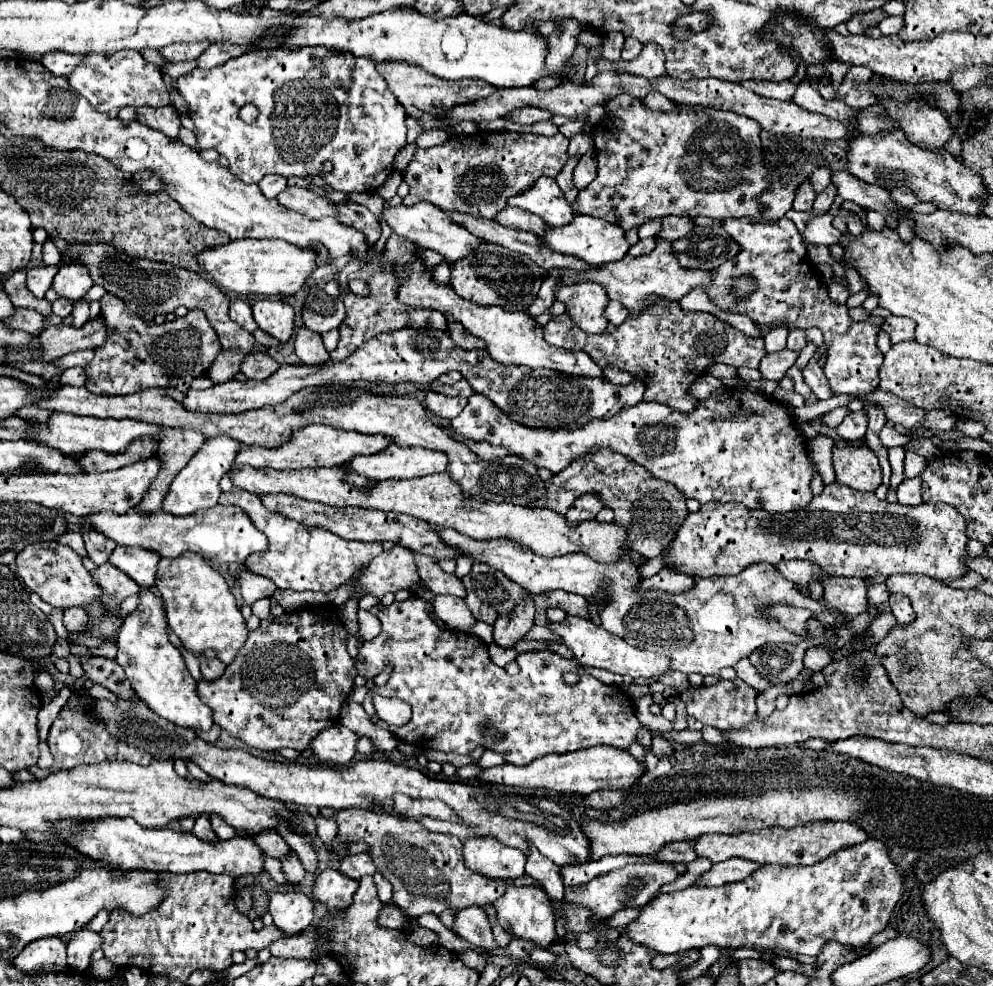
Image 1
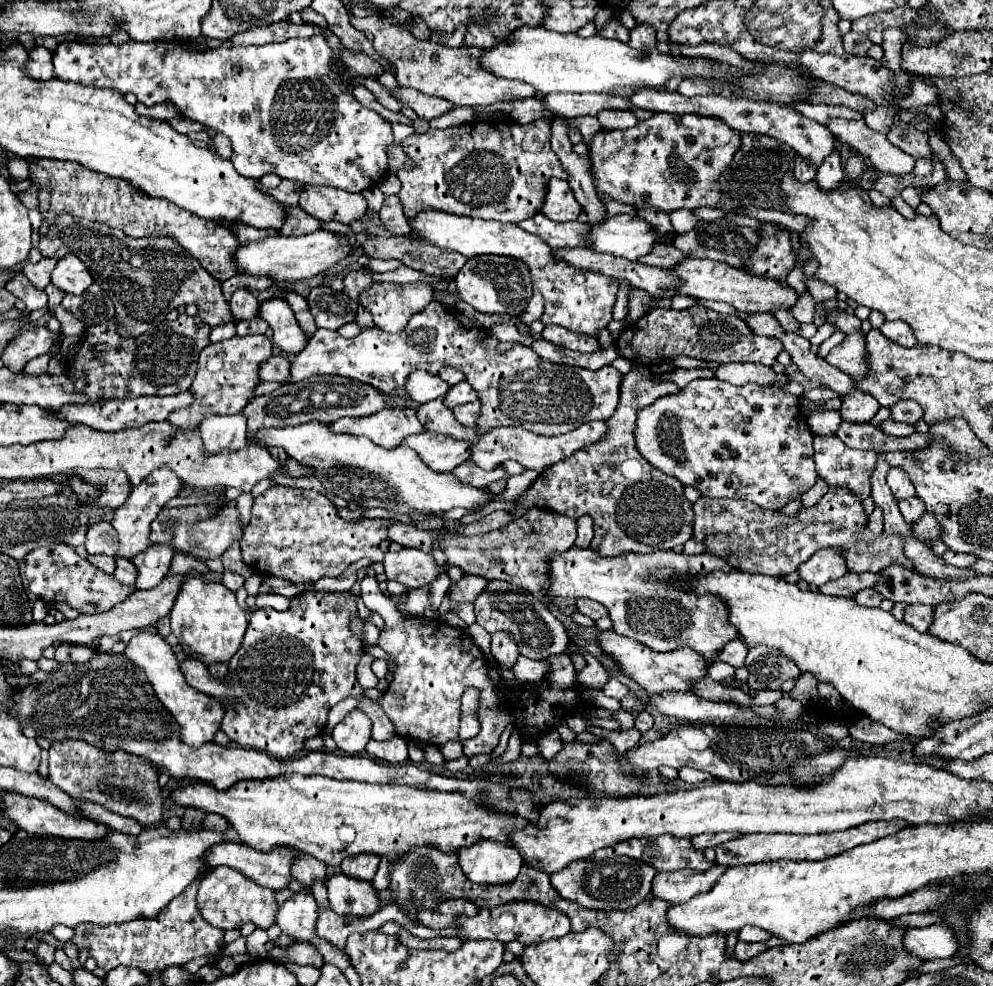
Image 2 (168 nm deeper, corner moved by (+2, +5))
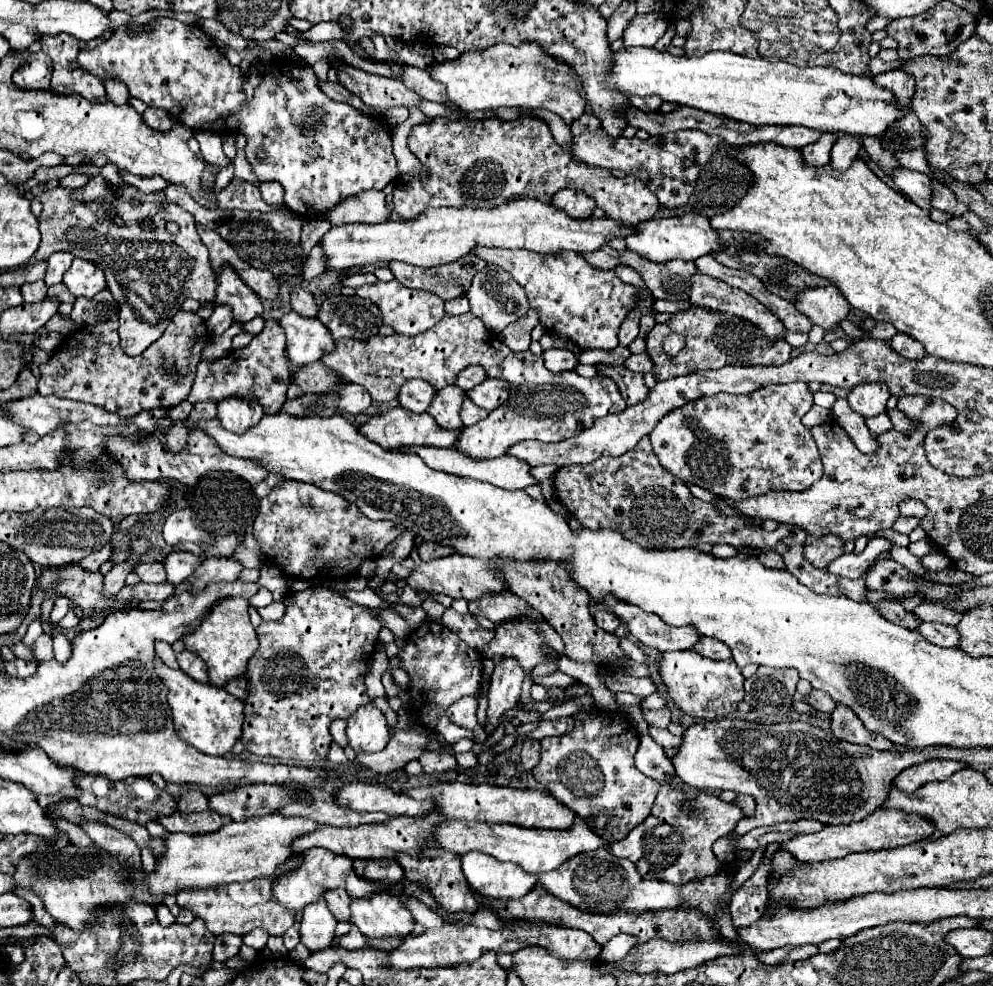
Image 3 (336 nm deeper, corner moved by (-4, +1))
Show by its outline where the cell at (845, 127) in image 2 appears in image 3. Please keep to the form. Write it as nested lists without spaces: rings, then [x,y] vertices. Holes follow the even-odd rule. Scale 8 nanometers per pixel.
[[[898,168],[894,174],[894,184],[896,188],[906,194],[914,204],[918,204],[924,210],[932,208],[932,180],[922,174],[922,172],[914,172],[914,170],[906,170],[906,168]]]

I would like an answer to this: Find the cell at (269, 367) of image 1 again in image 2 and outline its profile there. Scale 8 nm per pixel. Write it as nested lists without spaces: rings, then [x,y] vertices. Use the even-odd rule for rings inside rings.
[[[270,356],[266,362],[262,362],[258,376],[260,380],[286,382],[290,376],[290,360],[284,356]]]

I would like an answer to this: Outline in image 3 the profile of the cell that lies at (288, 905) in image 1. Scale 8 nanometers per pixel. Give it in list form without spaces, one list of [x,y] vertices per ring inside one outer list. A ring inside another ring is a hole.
[[[318,900],[316,904],[310,904],[302,910],[302,922],[300,922],[300,940],[310,952],[318,952],[330,946],[336,930],[336,918],[328,910],[328,904],[324,900]]]

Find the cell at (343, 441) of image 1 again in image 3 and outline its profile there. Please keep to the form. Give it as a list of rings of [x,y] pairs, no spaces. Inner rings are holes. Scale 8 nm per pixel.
[[[400,406],[388,408],[384,414],[374,416],[370,422],[362,424],[360,434],[368,436],[372,442],[378,442],[386,450],[398,450],[402,446],[438,446],[438,448],[452,448],[456,446],[456,438],[460,438],[460,430],[444,430],[438,426],[438,422],[424,414],[416,414],[410,410],[404,410]]]

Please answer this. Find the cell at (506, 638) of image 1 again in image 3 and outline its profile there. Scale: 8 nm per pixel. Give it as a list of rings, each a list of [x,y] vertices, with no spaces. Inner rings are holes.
[[[504,658],[500,664],[496,664],[488,688],[488,710],[486,710],[488,720],[484,726],[484,732],[488,736],[496,732],[504,712],[520,704],[520,690],[522,690],[524,676],[526,674],[516,658]]]

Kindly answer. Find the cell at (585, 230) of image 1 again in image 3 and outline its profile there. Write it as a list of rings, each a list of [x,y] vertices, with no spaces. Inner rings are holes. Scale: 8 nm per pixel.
[[[696,212],[676,216],[676,218],[646,220],[646,222],[640,222],[636,228],[638,228],[638,232],[626,238],[626,246],[628,246],[628,250],[632,250],[652,262],[668,262],[668,260],[694,262],[700,256],[716,254],[716,252],[724,250],[724,246],[718,240],[716,230],[710,226],[710,220]]]

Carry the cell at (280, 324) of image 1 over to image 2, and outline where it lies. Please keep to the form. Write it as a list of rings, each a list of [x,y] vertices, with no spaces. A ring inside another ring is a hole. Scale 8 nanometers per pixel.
[[[270,298],[260,304],[260,318],[268,322],[272,328],[272,340],[288,354],[298,354],[306,344],[308,338],[300,330],[294,312],[290,310],[288,302],[282,298]]]

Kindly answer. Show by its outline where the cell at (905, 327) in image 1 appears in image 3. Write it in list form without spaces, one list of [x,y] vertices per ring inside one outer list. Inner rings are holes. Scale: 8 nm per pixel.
[[[898,332],[898,334],[890,340],[890,344],[892,344],[892,348],[894,348],[900,356],[904,356],[904,358],[908,358],[908,360],[920,360],[920,358],[926,356],[924,346],[920,346],[920,342],[916,342],[914,338],[910,338],[908,334],[902,334],[902,332]]]

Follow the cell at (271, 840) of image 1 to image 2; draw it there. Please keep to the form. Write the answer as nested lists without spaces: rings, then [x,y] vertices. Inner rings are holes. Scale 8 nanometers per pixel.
[[[294,850],[294,852],[298,854],[298,862],[294,862],[294,866],[292,866],[294,878],[298,878],[304,886],[312,886],[312,878],[326,880],[326,864],[324,862],[318,862],[310,854],[300,854],[298,850]]]

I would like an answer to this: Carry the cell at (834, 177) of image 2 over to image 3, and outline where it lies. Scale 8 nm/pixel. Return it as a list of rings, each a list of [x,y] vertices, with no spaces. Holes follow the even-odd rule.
[[[844,136],[844,138],[836,140],[832,146],[832,166],[836,170],[848,170],[848,166],[858,156],[860,148],[862,148],[862,142],[852,136]]]

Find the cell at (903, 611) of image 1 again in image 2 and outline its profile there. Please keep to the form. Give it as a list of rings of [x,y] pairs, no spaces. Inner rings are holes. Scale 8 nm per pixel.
[[[908,604],[904,610],[904,622],[916,628],[918,632],[928,632],[928,626],[932,622],[932,606]]]

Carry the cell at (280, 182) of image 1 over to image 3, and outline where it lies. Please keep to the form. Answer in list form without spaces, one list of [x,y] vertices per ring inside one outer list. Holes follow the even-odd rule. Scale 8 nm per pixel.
[[[264,182],[264,184],[258,184],[260,188],[260,194],[262,194],[262,200],[270,206],[278,206],[282,204],[282,196],[284,196],[284,188],[278,184],[278,182]]]

